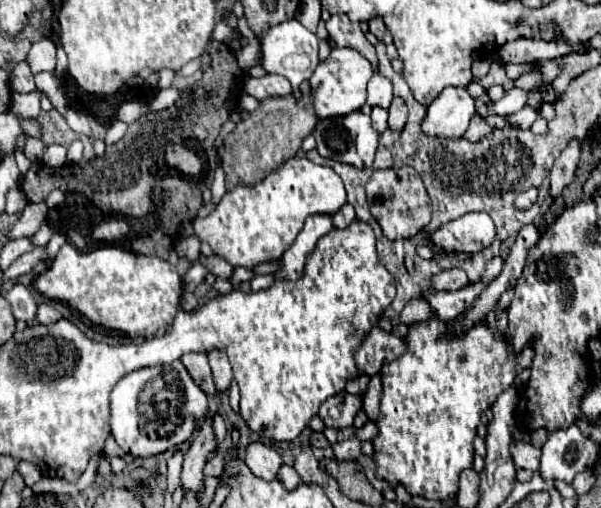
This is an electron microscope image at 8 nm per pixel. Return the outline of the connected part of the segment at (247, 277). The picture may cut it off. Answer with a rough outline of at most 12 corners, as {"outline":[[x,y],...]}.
{"outline":[[237,267],[231,275],[233,289],[243,281],[251,281],[255,275],[249,269]]}

